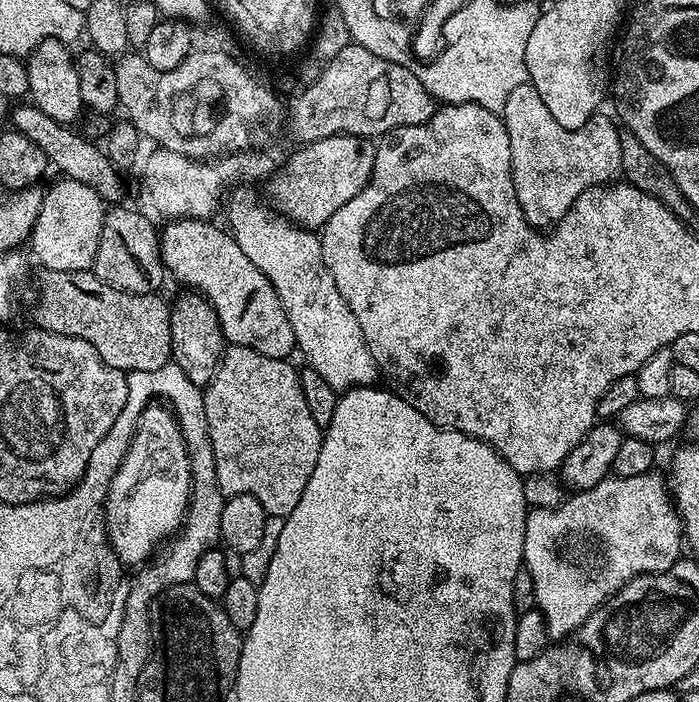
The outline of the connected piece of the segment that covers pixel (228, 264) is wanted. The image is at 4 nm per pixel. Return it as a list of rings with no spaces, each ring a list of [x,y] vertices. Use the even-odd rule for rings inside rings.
[[[173,219],[165,223],[160,232],[160,256],[164,259],[164,267],[185,289],[201,296],[207,296],[218,314],[218,322],[224,331],[225,341],[229,345],[246,346],[250,350],[258,350],[258,354],[266,354],[270,358],[288,360],[291,352],[297,351],[296,335],[290,326],[290,318],[266,274],[242,254],[242,246],[236,244],[231,231],[223,227],[215,228],[214,223],[205,220]]]

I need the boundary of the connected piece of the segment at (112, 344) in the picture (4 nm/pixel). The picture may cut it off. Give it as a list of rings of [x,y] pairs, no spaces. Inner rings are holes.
[[[89,270],[87,272],[53,272],[45,275],[44,285],[40,288],[40,297],[36,300],[36,324],[37,329],[45,332],[53,332],[54,334],[66,334],[74,338],[82,338],[86,342],[90,342],[90,346],[94,346],[94,350],[98,350],[98,354],[102,358],[102,362],[106,362],[110,366],[114,366],[124,373],[141,372],[142,370],[158,370],[158,366],[166,366],[173,359],[172,355],[172,335],[170,334],[170,314],[172,313],[169,301],[163,300],[163,295],[153,294],[151,296],[139,296],[133,292],[123,292],[117,288],[111,288],[106,282],[102,282],[96,277],[96,273]]]

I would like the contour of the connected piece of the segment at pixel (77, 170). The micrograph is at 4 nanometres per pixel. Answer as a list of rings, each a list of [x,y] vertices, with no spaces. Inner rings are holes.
[[[30,102],[15,105],[13,108],[15,108],[12,114],[13,124],[11,124],[13,129],[25,134],[26,138],[30,138],[30,142],[35,142],[42,149],[42,154],[46,154],[49,165],[60,171],[61,177],[90,186],[90,190],[94,190],[101,200],[109,205],[116,206],[121,203],[121,169],[113,164],[107,151],[101,145],[99,148],[94,141],[87,140],[80,132],[75,132],[77,130],[75,127],[60,124],[54,118],[50,118],[50,114],[42,114],[42,110],[38,110]]]

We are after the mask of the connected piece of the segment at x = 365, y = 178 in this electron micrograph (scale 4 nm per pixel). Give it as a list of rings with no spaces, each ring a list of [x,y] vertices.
[[[331,136],[304,144],[296,153],[287,157],[286,163],[267,181],[267,199],[277,212],[283,212],[301,228],[323,229],[324,223],[354,194],[358,194],[370,182],[377,145],[367,136]]]

